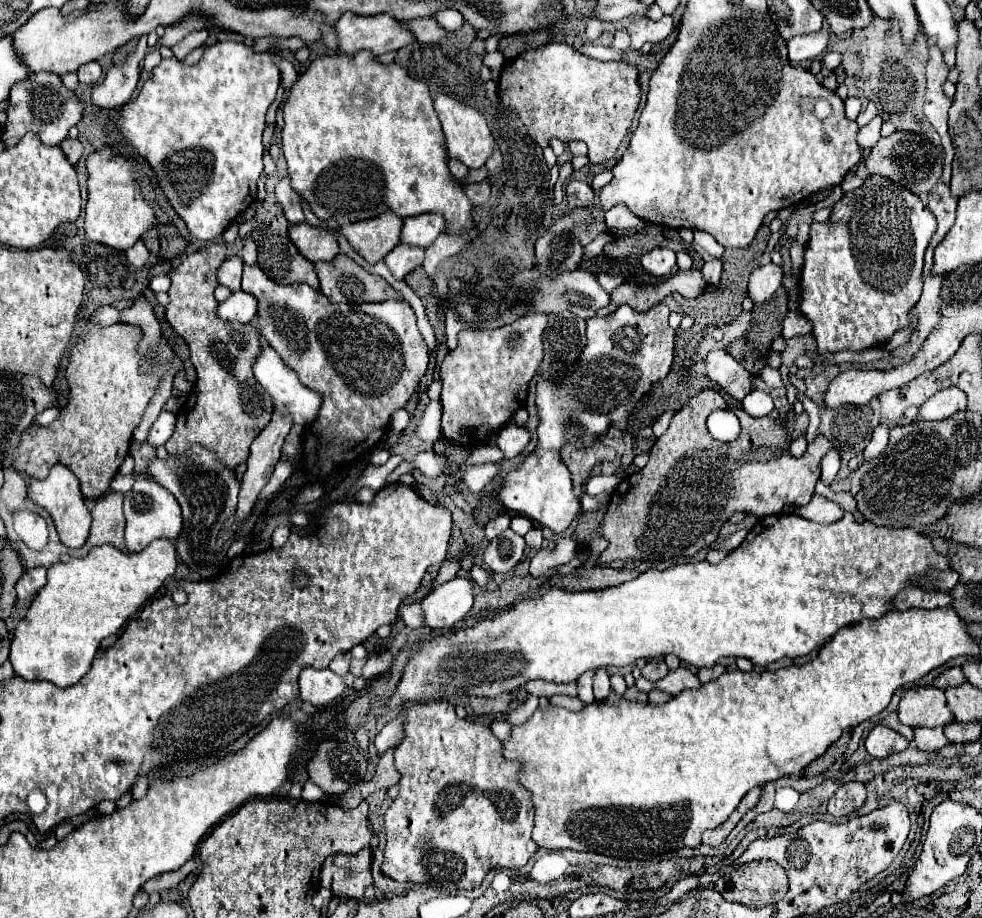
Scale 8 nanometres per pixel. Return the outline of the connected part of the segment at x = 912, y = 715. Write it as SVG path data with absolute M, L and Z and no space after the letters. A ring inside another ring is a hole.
M932 685L928 687L910 687L902 693L900 705L898 705L898 717L900 723L908 727L944 727L954 721L952 711L946 707L946 697L942 689L936 689Z

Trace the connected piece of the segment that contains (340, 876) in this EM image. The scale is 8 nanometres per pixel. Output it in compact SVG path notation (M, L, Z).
M364 847L360 853L356 855L330 855L320 871L320 885L324 889L330 889L334 897L338 899L360 899L364 895L364 889L372 883L372 875L370 875L370 859L372 859L372 851L368 847Z

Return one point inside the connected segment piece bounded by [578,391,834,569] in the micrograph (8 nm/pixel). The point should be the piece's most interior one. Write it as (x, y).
(670, 509)

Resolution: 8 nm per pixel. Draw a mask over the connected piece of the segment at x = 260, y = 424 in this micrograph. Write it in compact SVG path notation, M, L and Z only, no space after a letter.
M212 243L206 249L200 249L192 255L188 255L172 273L172 285L170 285L170 303L166 305L166 321L174 327L174 331L188 343L190 347L190 359L196 369L196 387L194 395L188 399L188 405L178 413L176 419L176 431L172 439L166 443L166 451L176 457L186 451L190 451L194 445L208 447L224 465L230 469L236 469L240 463L248 459L248 451L252 441L256 439L258 431L262 431L272 415L272 399L268 393L262 393L262 389L256 383L256 377L252 375L252 363L256 361L256 355L260 353L260 333L254 325L242 325L242 323L228 323L216 315L218 301L214 299L214 289L218 285L216 269L226 259L226 245L224 243Z

